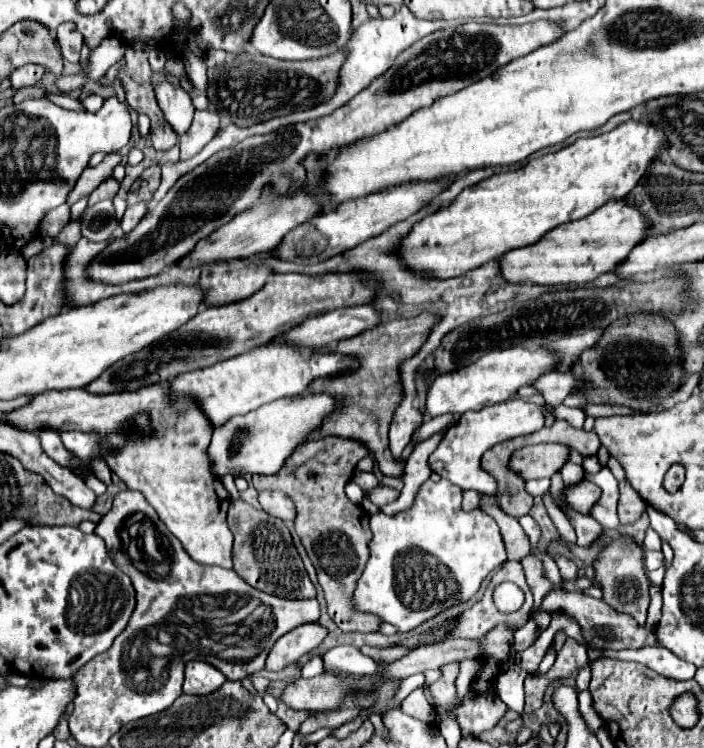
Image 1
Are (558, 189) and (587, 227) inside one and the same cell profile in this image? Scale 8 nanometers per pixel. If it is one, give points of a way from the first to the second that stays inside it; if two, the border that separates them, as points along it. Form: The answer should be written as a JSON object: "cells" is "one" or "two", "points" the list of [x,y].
{"cells":"two","points":[[544,236],[551,229],[557,228],[562,224],[574,223],[574,220],[581,220],[592,214],[592,212],[597,211],[604,204],[616,199]]}

